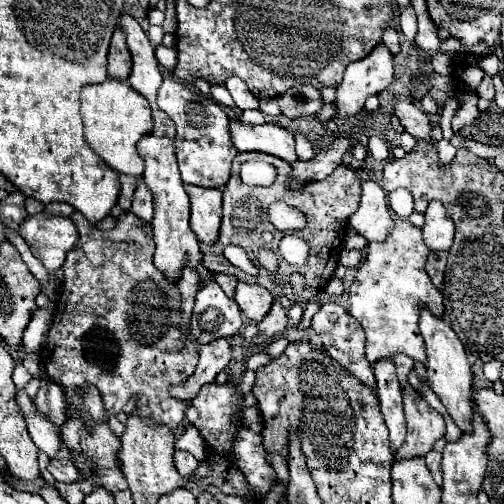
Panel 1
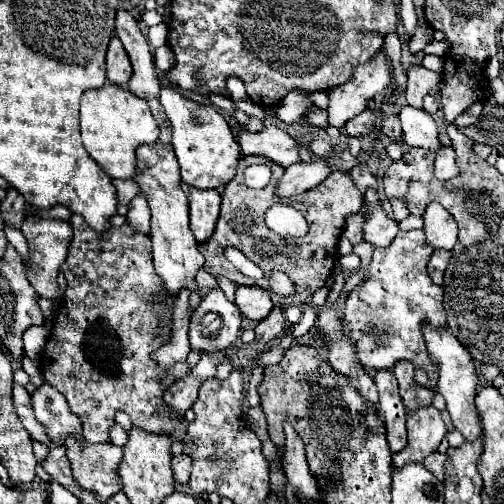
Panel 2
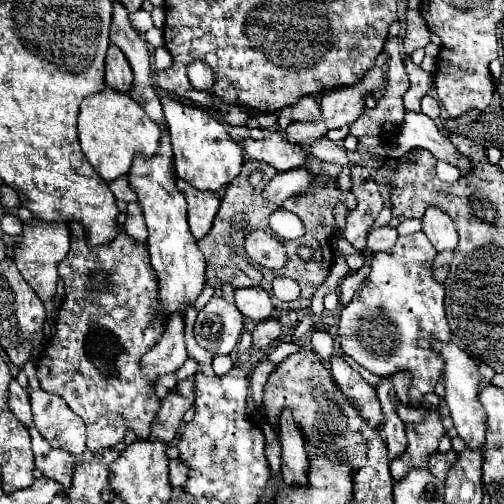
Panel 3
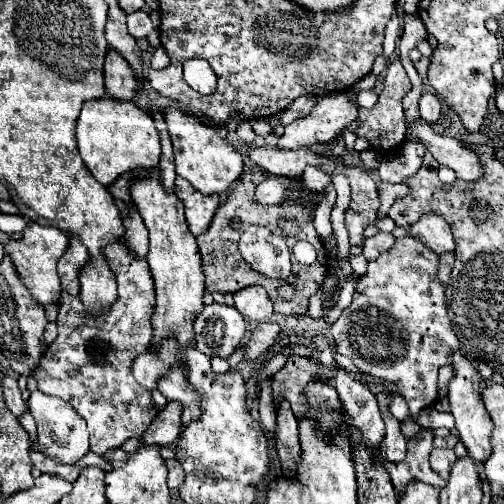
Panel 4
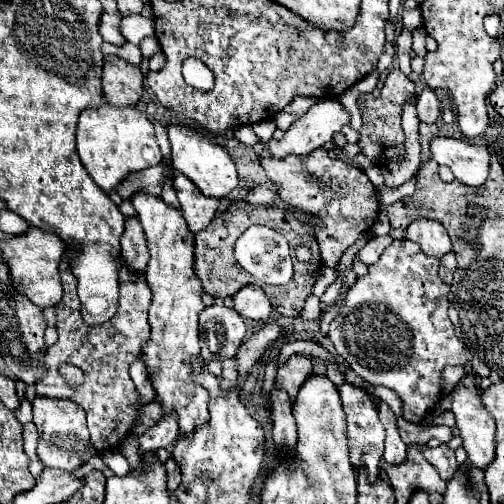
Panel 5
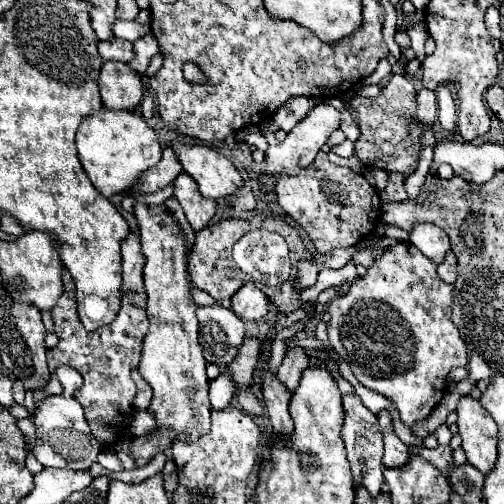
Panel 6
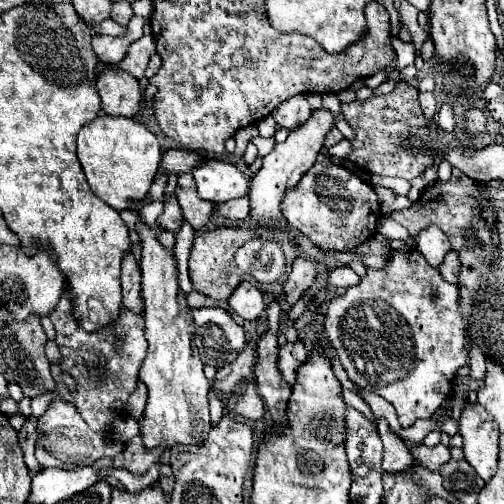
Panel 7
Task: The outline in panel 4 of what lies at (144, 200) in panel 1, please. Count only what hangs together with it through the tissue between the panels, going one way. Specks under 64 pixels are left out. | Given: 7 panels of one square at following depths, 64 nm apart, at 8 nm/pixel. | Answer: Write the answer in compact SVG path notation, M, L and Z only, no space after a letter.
M132 208L124 218L124 228L126 228L124 238L132 248L132 252L144 258L148 254L148 230L144 228L144 222L140 220L140 214L136 208Z

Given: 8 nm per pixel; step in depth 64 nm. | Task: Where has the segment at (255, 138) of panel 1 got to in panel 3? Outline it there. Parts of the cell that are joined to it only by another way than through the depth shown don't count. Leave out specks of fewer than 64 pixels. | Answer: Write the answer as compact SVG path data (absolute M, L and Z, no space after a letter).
M268 130L268 136L262 140L254 138L242 140L242 148L248 158L264 160L270 166L274 166L278 172L298 168L308 158L308 152L302 146L288 144L288 140L284 140L284 134L276 130Z

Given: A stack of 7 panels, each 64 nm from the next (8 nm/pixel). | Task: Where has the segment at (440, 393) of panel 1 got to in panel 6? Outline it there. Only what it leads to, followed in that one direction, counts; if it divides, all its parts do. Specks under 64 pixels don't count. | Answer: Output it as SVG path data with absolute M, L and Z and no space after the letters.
M462 396L458 406L458 428L462 436L462 450L472 466L488 474L496 464L496 422L472 396Z

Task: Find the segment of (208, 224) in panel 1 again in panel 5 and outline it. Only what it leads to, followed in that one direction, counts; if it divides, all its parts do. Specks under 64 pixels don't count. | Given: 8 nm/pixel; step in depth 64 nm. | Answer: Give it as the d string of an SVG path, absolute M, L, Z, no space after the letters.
M174 174L174 180L172 180L174 188L176 188L176 194L178 194L178 200L180 200L180 210L186 218L186 224L188 228L196 234L200 230L204 230L210 220L214 218L216 210L218 210L218 204L220 200L216 198L206 198L186 176L182 174Z

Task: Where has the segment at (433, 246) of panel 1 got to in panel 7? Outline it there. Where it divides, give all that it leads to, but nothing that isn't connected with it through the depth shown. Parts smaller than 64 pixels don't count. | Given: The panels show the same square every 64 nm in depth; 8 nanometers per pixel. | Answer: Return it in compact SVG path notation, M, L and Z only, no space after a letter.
M436 226L424 228L414 240L416 240L416 248L424 254L428 264L432 264L434 268L438 268L442 264L446 252L450 250L448 236Z

